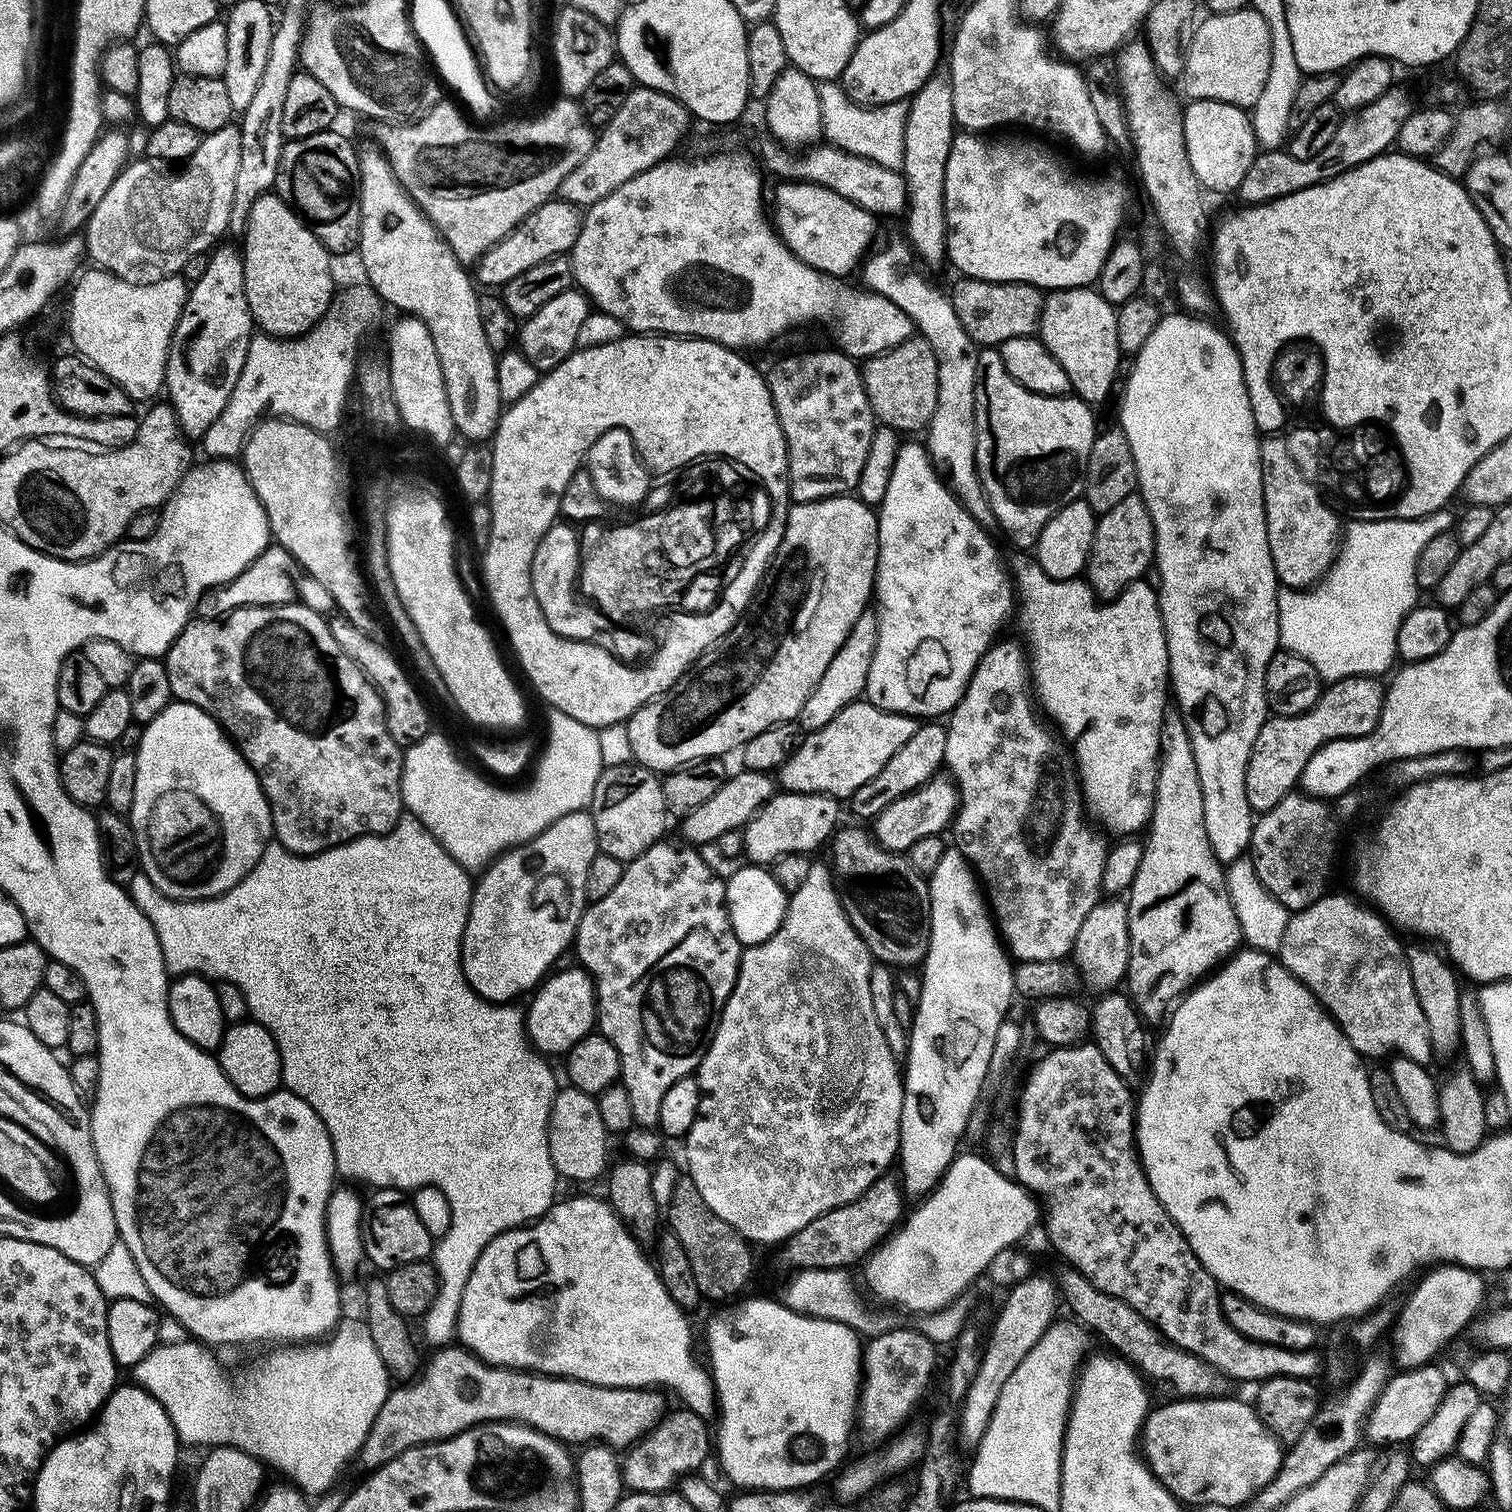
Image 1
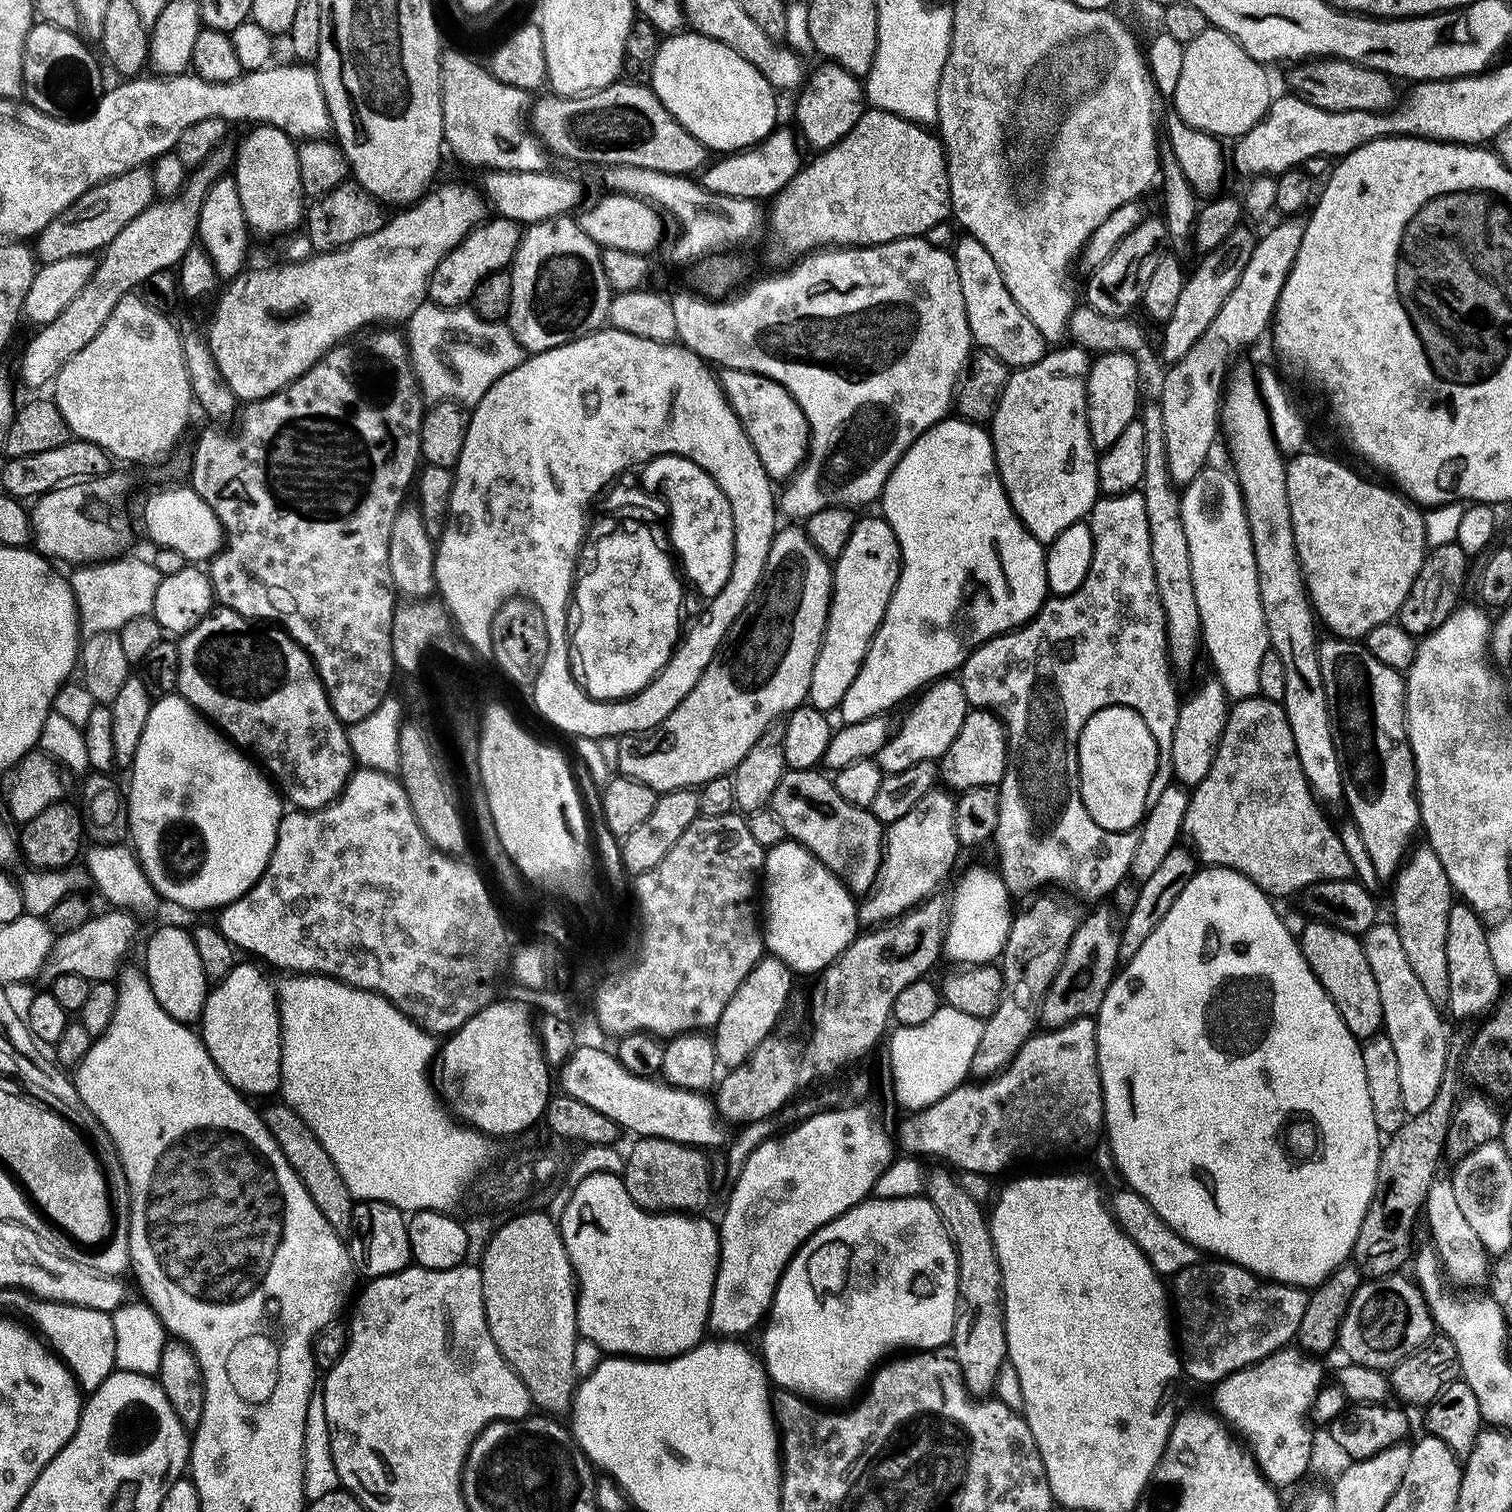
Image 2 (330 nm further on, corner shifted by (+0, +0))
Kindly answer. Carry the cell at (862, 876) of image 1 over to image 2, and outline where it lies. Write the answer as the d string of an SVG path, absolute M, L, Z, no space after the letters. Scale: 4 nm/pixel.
M810 768L785 771L782 782L778 782L778 790L774 790L770 807L774 814L778 814L782 826L786 826L789 840L811 850L849 892L867 894L875 888L876 879L880 876L885 825L874 818L871 810L846 802L846 798L838 794L835 783L823 774L823 771Z

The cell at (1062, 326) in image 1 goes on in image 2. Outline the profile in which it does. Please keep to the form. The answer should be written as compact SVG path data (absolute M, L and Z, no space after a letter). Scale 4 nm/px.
M1101 352L1093 359L1088 370L1088 425L1097 453L1114 446L1122 430L1137 419L1141 400L1140 368L1136 360L1137 357L1130 352Z

